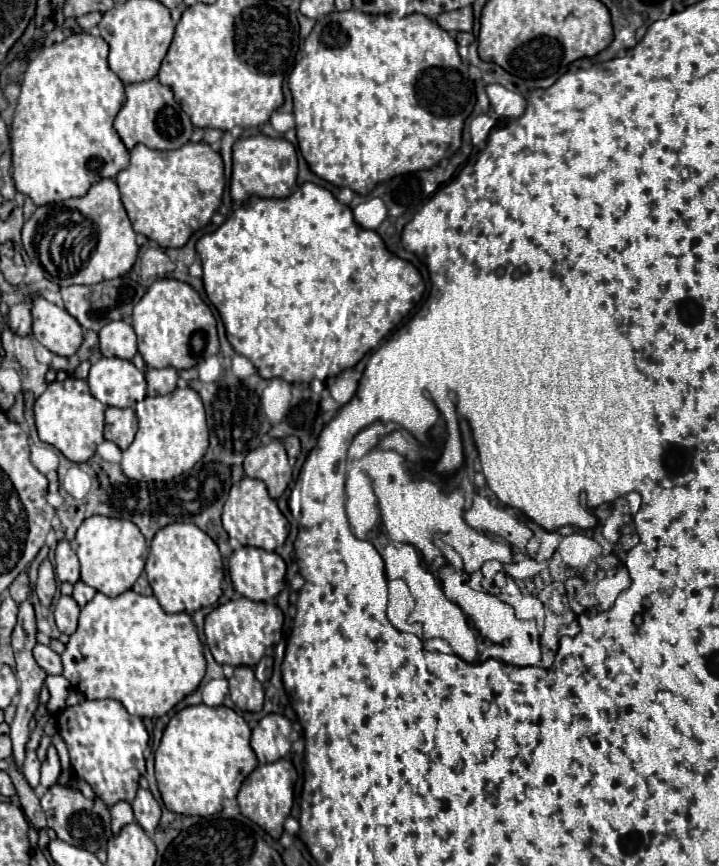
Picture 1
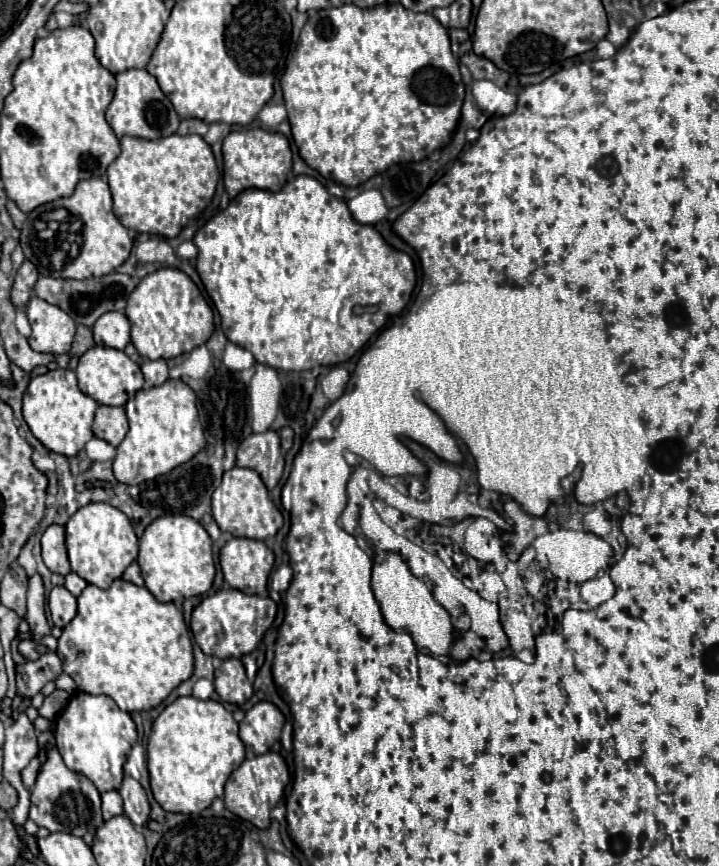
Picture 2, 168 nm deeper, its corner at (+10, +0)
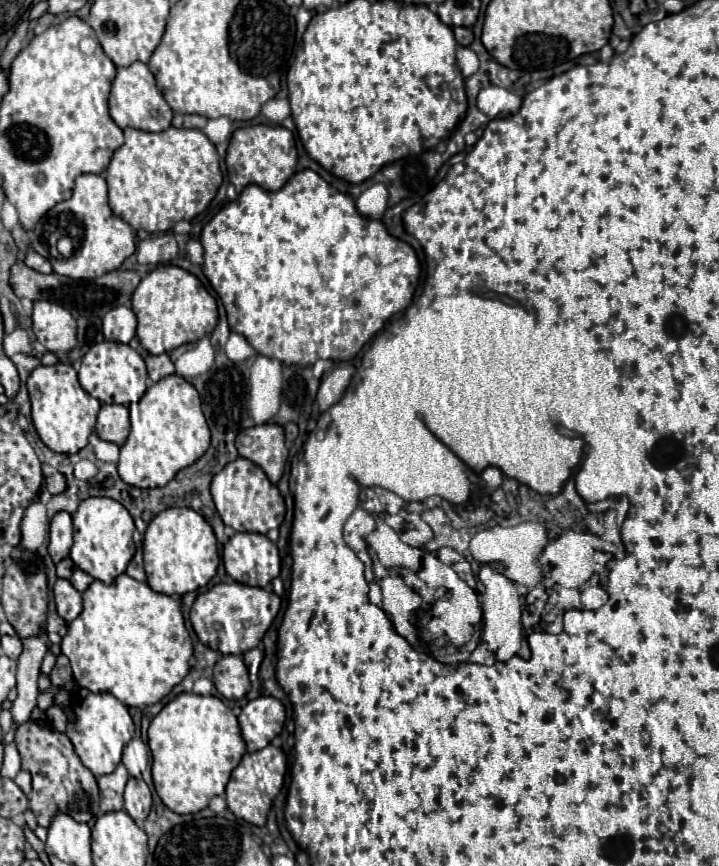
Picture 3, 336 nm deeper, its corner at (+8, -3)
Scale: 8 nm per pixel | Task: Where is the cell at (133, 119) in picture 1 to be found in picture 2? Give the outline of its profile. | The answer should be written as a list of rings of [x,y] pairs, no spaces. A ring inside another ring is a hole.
[[[126,69],[116,75],[114,99],[106,109],[106,121],[114,129],[116,137],[132,135],[142,139],[158,139],[174,135],[180,123],[170,99],[160,91],[156,79],[146,69]]]

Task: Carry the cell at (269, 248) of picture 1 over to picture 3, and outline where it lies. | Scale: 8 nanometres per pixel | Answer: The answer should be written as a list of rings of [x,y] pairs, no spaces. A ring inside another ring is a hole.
[[[302,170],[302,172],[296,172],[286,184],[284,188],[276,190],[276,192],[270,192],[270,190],[264,190],[256,184],[250,184],[242,190],[242,194],[234,200],[234,202],[228,202],[224,206],[224,210],[220,210],[204,228],[202,228],[202,234],[200,234],[200,242],[204,246],[204,264],[202,264],[202,270],[204,270],[204,276],[210,280],[212,288],[216,290],[216,294],[220,296],[224,308],[226,308],[226,316],[228,316],[228,324],[230,324],[230,330],[236,332],[236,334],[242,334],[250,344],[252,348],[262,354],[262,356],[268,356],[268,358],[274,358],[274,360],[280,360],[284,364],[300,364],[300,366],[312,366],[316,360],[334,360],[334,362],[346,362],[346,360],[352,360],[360,350],[362,346],[378,332],[382,330],[392,314],[398,314],[404,311],[410,302],[412,302],[412,296],[414,296],[414,290],[416,290],[419,283],[420,265],[414,250],[406,244],[406,242],[400,242],[398,238],[392,238],[384,224],[380,220],[368,220],[364,216],[360,216],[356,212],[356,206],[354,206],[354,200],[342,192],[336,192],[334,188],[330,188],[316,172],[312,170]]]

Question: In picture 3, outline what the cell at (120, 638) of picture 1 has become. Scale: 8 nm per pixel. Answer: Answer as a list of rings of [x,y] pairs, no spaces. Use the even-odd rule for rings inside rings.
[[[120,574],[110,586],[94,580],[82,594],[84,610],[68,626],[68,634],[62,638],[62,654],[68,656],[74,680],[78,686],[90,692],[108,692],[126,706],[150,706],[170,694],[170,690],[182,682],[190,670],[192,640],[184,626],[180,600],[152,592],[146,582],[138,582],[126,574]]]

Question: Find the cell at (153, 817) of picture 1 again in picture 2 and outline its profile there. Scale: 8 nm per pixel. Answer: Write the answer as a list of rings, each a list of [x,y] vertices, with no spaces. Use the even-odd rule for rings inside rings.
[[[124,777],[118,791],[124,799],[124,815],[134,823],[134,827],[138,831],[142,831],[142,827],[150,815],[150,804],[144,787],[136,779]]]

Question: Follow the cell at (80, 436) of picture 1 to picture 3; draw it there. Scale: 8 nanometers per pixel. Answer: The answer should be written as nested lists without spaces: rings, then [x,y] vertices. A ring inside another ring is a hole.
[[[64,362],[54,366],[38,366],[28,378],[28,392],[32,404],[32,422],[40,440],[54,452],[80,452],[94,432],[100,402],[82,390],[74,366]]]

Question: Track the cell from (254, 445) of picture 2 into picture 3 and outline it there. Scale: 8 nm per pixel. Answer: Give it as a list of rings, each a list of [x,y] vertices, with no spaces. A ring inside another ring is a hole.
[[[262,424],[248,428],[238,434],[236,448],[242,458],[258,464],[272,484],[278,484],[288,458],[282,426]]]

